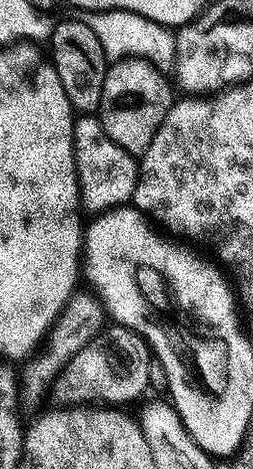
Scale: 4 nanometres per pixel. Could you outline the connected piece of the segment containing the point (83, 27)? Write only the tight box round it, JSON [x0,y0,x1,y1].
[48,18,108,113]

